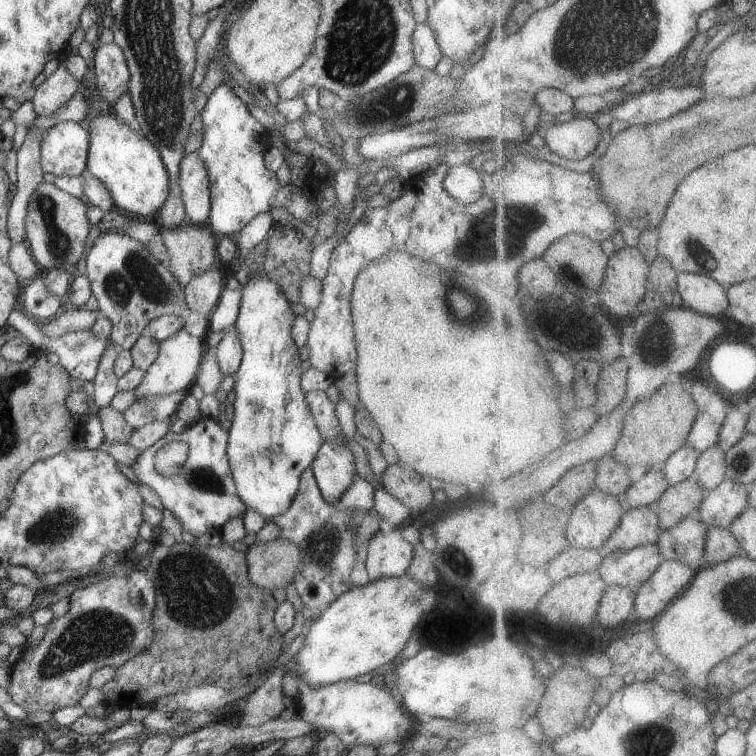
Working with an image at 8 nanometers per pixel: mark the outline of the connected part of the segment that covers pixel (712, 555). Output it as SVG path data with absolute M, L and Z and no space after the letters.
M712 527L707 544L706 564L717 565L744 554L743 544L732 530Z

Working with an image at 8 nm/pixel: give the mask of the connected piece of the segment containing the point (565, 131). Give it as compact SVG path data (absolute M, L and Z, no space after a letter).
M581 116L565 123L556 123L546 138L551 150L568 160L582 160L595 156L603 140L602 130L592 116Z

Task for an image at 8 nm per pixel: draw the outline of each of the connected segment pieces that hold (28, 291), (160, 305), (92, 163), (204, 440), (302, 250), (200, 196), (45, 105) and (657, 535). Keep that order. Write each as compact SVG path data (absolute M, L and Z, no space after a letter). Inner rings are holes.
M42 275L30 283L23 283L19 295L20 307L38 323L54 318L67 303L50 294L42 280Z
M102 232L86 254L86 275L102 316L113 326L111 339L120 350L131 350L151 320L162 315L189 314L183 287L168 266L159 262L145 244L124 233Z
M106 109L90 122L87 170L106 186L117 210L136 216L160 212L169 196L169 177L160 152L150 139Z
M204 417L197 419L196 422L188 424L186 429L180 433L168 431L158 442L151 447L143 450L131 466L144 485L148 485L160 497L167 511L170 511L182 523L183 530L193 534L196 538L202 534L219 534L225 522L230 518L243 518L247 506L237 495L236 485L231 473L229 458L226 451L228 446L229 430L222 428L215 418ZM172 441L184 441L189 446L189 453L184 466L174 478L162 476L155 469L155 454L164 446Z
M287 217L273 224L266 239L268 241L268 249L265 252L263 273L278 282L281 289L285 292L286 298L291 303L296 304L300 303L302 278L310 275L310 258L316 243L302 235L299 232L300 229L294 225L294 221L294 219Z
M186 153L180 166L180 183L186 222L206 225L211 212L211 183L199 153Z
M72 52L61 56L58 70L50 74L35 91L31 102L37 116L51 116L62 106L73 102L81 83L67 70L68 56L71 55Z
M634 508L624 518L624 526L612 536L612 542L604 548L604 556L616 550L632 550L647 544L659 544L664 528L661 525L661 516L652 508Z

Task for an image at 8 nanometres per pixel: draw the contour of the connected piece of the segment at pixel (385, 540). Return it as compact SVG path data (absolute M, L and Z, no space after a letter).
M400 528L373 534L367 547L366 568L370 581L403 575L411 565L413 546L403 537Z

